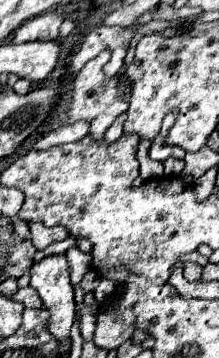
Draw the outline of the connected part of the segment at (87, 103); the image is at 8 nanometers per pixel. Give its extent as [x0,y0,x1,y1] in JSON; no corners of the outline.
[67,50,129,140]

